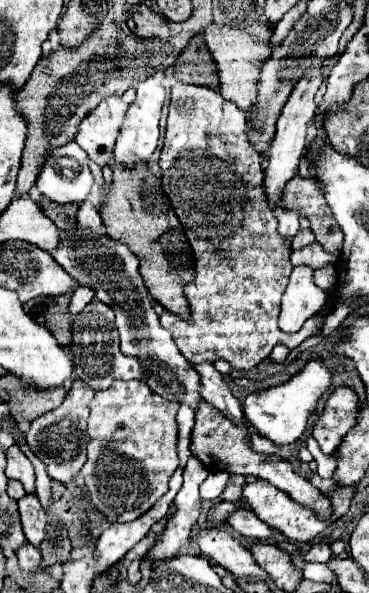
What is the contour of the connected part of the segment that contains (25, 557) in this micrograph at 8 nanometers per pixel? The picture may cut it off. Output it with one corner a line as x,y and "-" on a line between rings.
30,543
20,547
20,551
16,551
16,557
18,557
18,563
20,563
22,571
36,571
42,563
40,551
36,547
32,547

